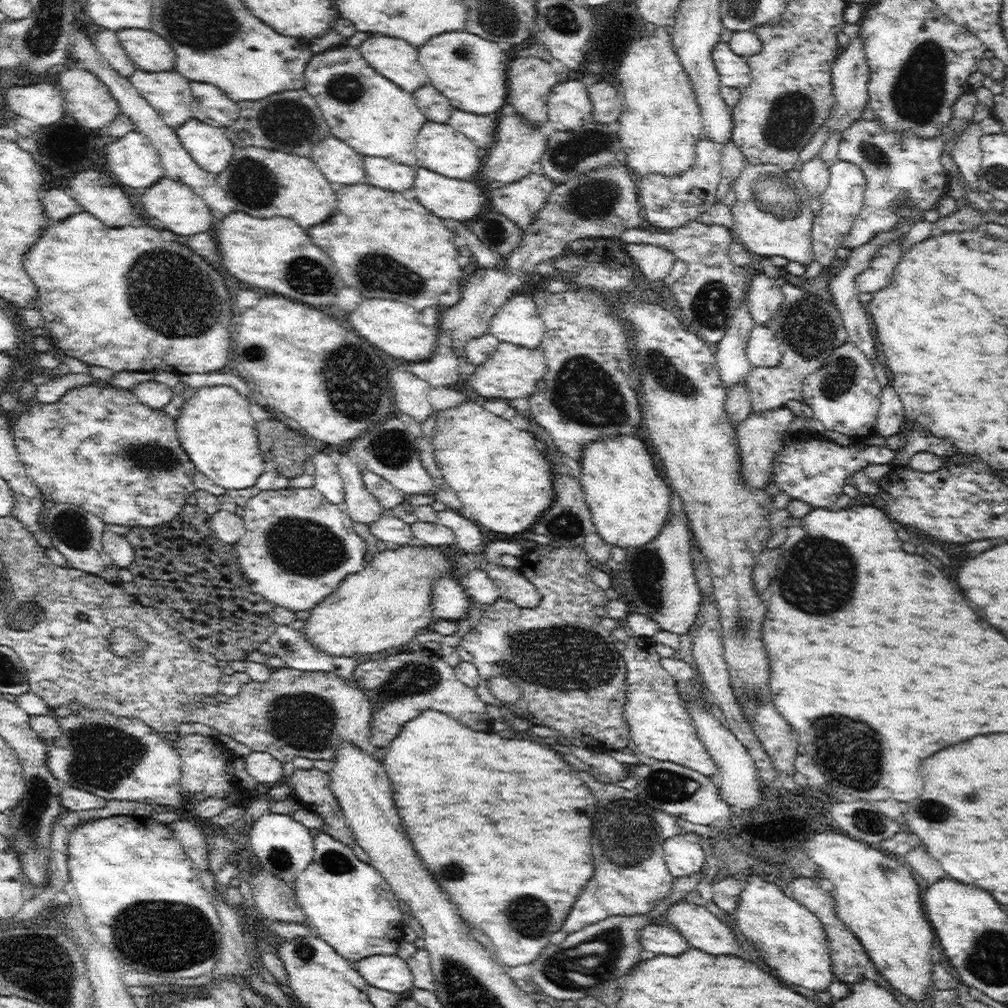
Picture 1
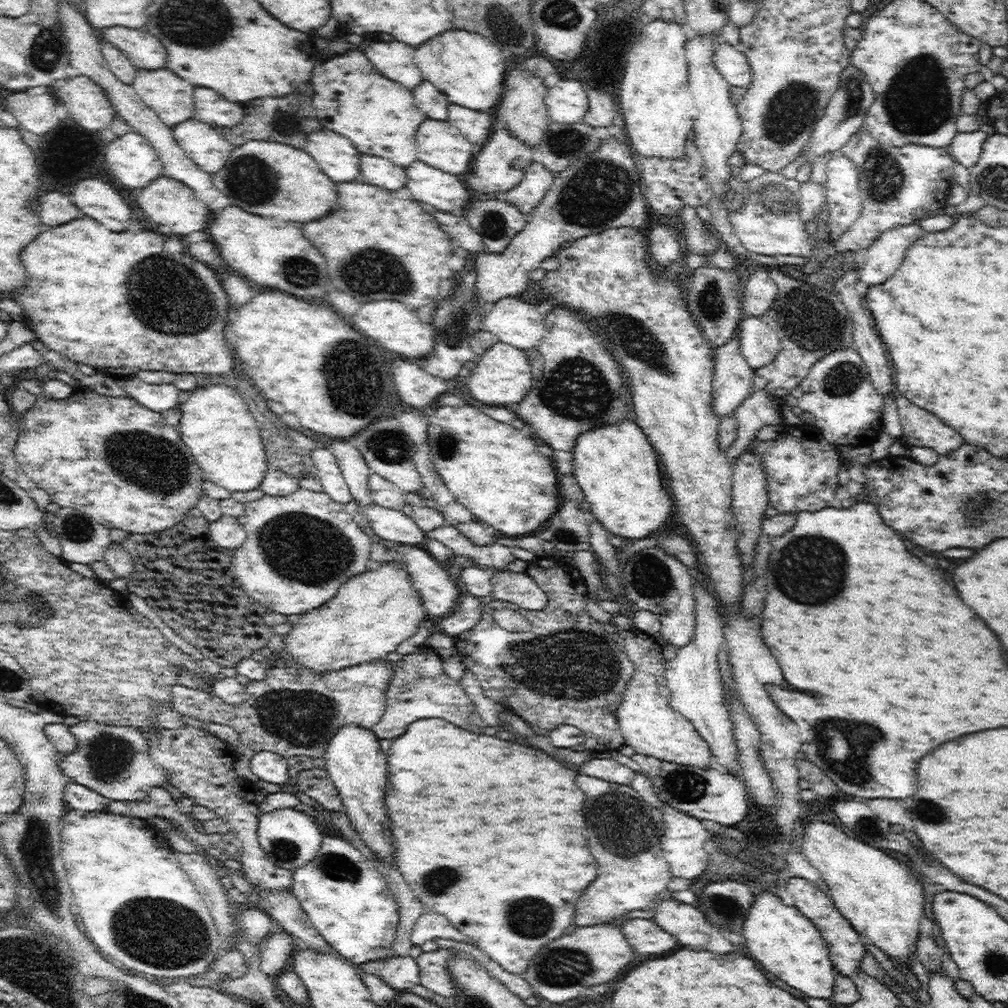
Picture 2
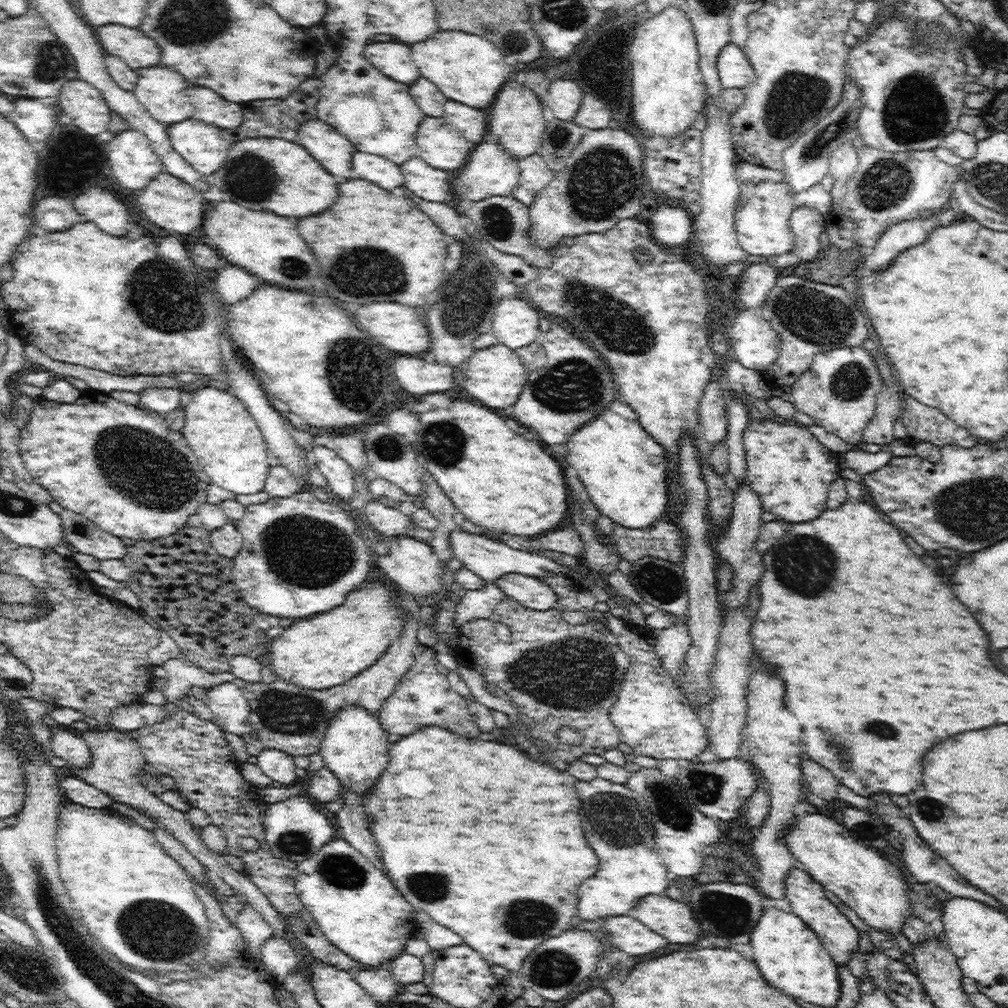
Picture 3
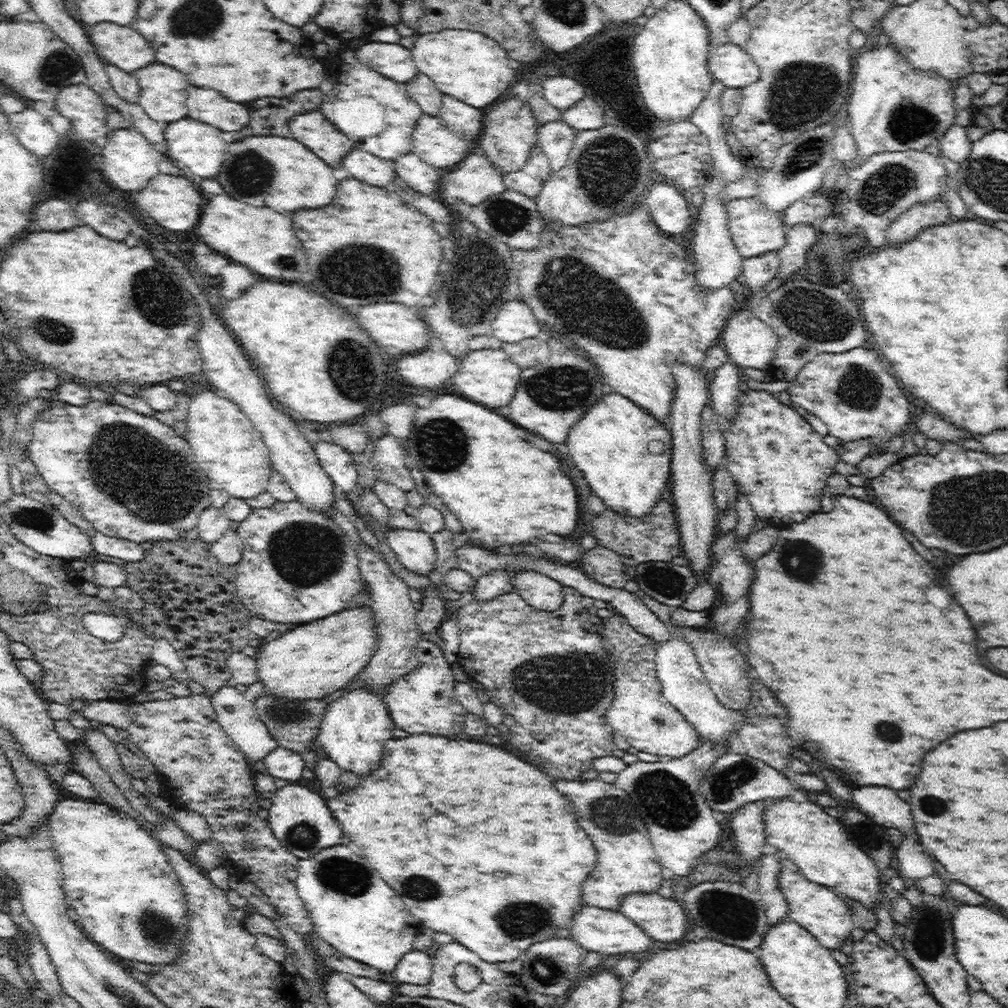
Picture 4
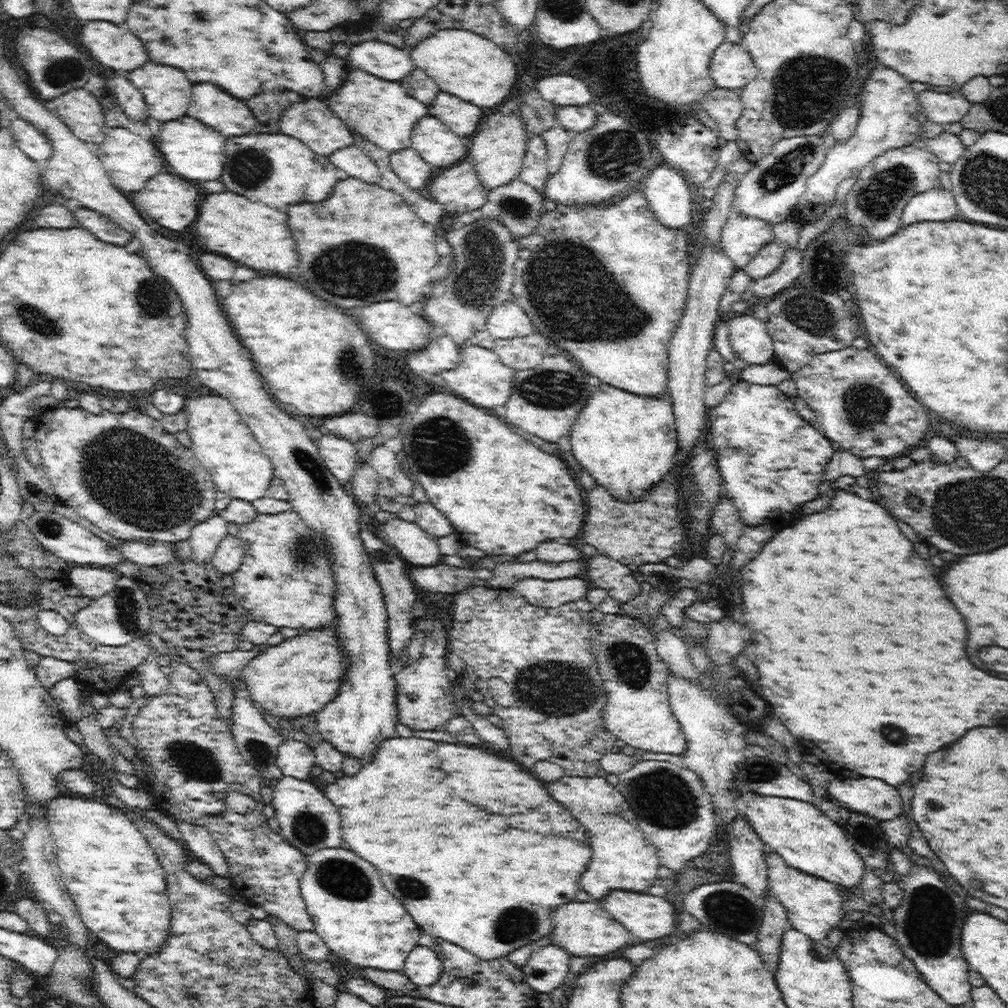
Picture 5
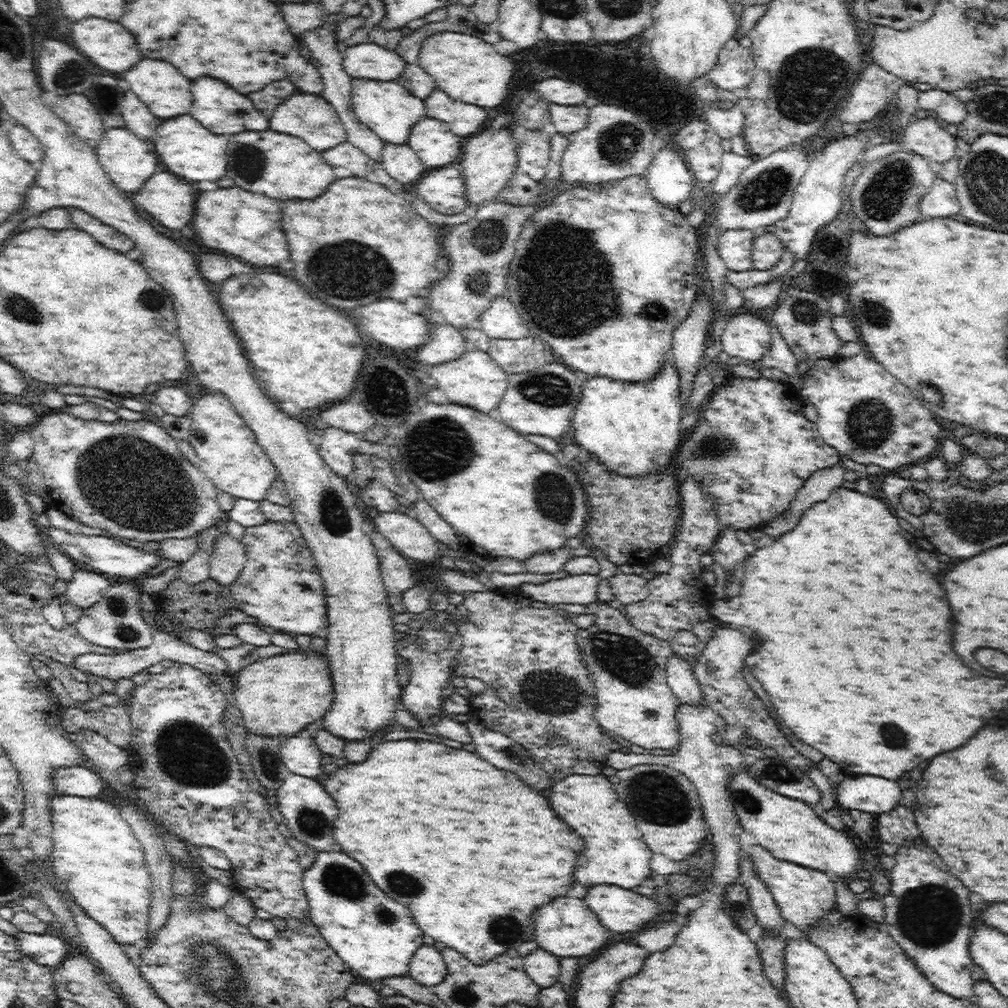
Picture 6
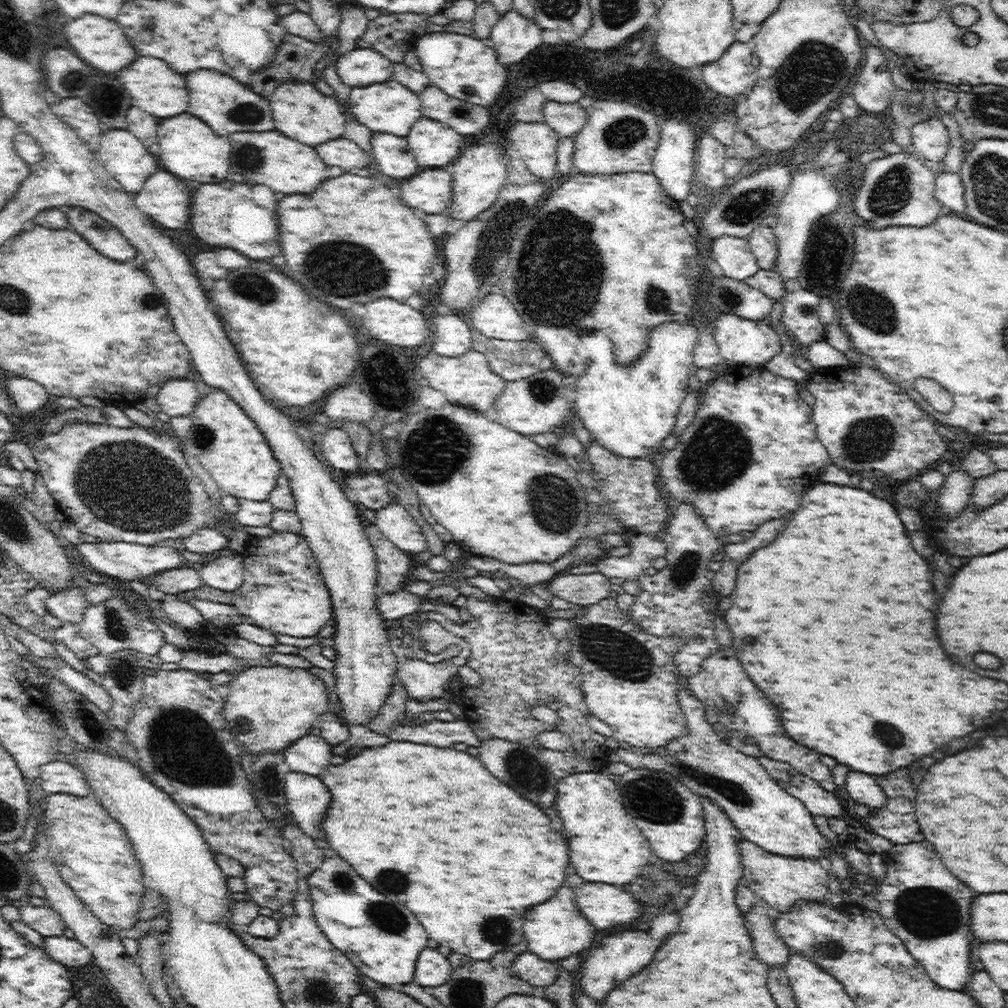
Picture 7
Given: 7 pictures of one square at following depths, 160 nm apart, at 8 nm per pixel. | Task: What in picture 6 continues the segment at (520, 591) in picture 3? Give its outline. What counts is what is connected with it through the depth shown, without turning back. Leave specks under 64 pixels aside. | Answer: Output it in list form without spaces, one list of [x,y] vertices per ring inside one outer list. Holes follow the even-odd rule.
[[[595,574],[566,575],[544,584],[522,584],[517,586],[526,597],[548,604],[583,604],[598,602],[598,585],[601,577]]]

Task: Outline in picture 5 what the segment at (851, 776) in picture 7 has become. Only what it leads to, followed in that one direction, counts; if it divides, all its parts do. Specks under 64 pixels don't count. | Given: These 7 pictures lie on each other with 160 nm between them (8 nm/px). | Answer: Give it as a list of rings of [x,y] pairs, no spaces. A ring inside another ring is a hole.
[[[836,777],[828,784],[831,800],[878,820],[892,820],[902,815],[902,800],[896,788],[872,777],[857,779]]]

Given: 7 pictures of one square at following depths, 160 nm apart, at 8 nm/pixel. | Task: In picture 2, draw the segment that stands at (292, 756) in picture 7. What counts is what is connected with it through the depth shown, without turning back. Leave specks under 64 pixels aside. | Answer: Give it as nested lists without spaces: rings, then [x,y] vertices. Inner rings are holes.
[[[272,751],[256,752],[250,760],[250,766],[252,772],[266,782],[273,782],[282,786],[284,782],[290,780],[286,759]]]

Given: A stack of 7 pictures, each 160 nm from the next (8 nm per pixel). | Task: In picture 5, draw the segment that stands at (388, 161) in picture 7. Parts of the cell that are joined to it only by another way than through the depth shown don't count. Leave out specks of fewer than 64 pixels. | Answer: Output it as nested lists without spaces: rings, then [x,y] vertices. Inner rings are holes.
[[[411,146],[389,155],[391,168],[410,188],[425,190],[437,170],[429,165]]]

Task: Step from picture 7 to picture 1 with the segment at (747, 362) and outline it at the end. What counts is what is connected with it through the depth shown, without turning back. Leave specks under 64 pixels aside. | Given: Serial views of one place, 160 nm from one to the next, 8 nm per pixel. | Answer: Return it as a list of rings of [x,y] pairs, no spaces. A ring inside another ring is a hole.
[[[756,325],[747,342],[747,357],[753,367],[773,367],[781,361],[781,346],[773,330]]]

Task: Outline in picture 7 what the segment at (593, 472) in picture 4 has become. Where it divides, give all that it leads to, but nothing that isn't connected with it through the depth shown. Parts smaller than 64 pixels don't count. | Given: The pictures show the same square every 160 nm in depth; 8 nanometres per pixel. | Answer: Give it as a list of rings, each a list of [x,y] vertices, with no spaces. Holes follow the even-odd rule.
[[[690,322],[660,323],[648,335],[644,352],[629,365],[610,358],[596,358],[575,384],[574,416],[589,430],[594,441],[623,458],[646,458],[662,451],[662,441],[673,432],[680,405],[689,390],[688,376],[693,368],[693,352],[699,331]]]

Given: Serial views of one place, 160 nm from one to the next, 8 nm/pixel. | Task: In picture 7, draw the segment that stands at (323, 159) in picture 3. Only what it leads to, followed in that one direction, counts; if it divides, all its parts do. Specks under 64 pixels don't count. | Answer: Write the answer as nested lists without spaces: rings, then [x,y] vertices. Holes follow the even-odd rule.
[[[312,80],[298,83],[281,82],[269,98],[274,117],[274,126],[282,134],[315,147],[316,145],[343,136],[345,131],[345,111],[335,95],[328,96],[320,92]]]

